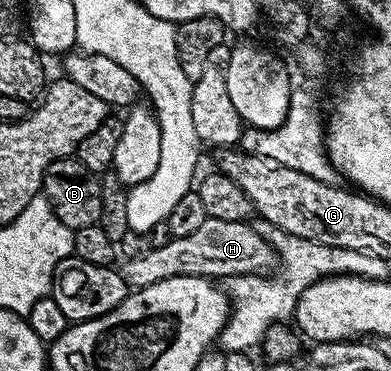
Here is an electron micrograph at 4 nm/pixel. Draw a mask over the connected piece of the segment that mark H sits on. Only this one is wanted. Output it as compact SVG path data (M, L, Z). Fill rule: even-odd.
M208 218L190 236L172 238L170 244L153 246L142 256L129 258L123 263L122 273L129 287L139 288L170 280L174 276L198 276L213 280L231 280L237 274L263 274L275 271L278 266L276 249L262 237L255 225L234 220Z

